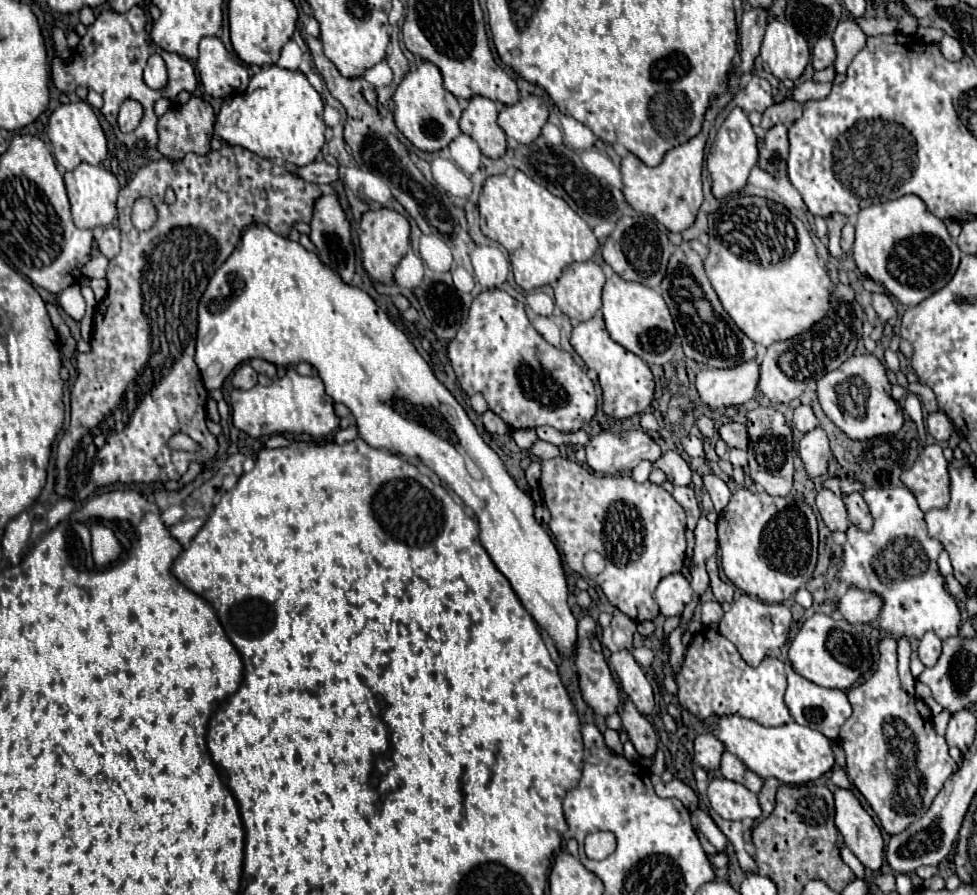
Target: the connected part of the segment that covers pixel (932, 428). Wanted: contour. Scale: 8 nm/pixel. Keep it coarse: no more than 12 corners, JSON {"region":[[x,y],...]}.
{"region":[[930,412],[928,432],[940,442],[948,440],[954,426],[944,412]]}

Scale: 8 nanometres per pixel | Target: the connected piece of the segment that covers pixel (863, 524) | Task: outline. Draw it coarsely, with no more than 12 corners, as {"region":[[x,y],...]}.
{"region":[[860,492],[842,496],[850,524],[872,530],[870,508]]}

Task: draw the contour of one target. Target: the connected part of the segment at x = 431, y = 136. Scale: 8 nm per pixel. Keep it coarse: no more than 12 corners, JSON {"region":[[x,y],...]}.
{"region":[[432,62],[410,70],[394,122],[422,152],[446,148],[462,106]]}

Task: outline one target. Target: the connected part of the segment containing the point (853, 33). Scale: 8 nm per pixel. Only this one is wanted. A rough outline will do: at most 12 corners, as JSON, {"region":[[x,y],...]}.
{"region":[[838,22],[832,36],[834,68],[846,74],[854,56],[864,48],[866,34],[856,22]]}

